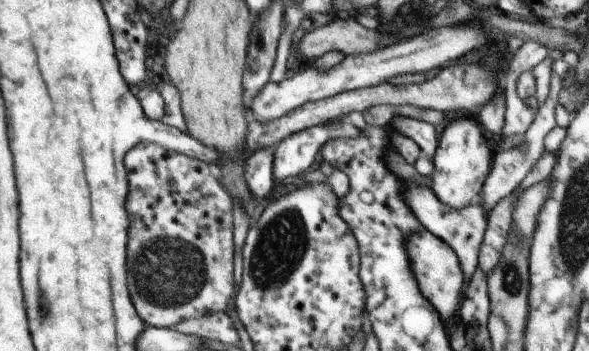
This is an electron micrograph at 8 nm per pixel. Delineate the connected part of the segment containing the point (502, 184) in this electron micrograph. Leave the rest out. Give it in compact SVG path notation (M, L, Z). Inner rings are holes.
M556 59L551 63L547 99L538 104L537 117L533 119L533 123L524 131L523 141L510 150L498 151L496 158L493 159L492 173L488 175L487 181L484 182L484 189L481 190L481 199L478 200L479 207L483 207L487 215L489 215L491 208L497 205L497 201L507 197L516 188L516 185L521 183L523 177L529 173L529 169L543 153L543 139L556 126L553 109L558 104L560 89L569 81L567 76L568 68L568 64L561 59Z

